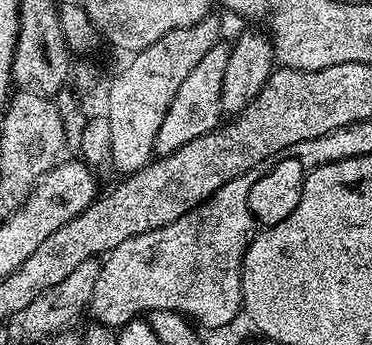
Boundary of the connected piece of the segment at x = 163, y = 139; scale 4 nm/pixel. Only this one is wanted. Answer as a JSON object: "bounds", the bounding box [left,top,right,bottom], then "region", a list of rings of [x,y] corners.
{"bounds":[155,41,230,156],"region":[[[223,41],[217,42],[213,49],[205,53],[205,57],[201,57],[193,73],[185,77],[185,81],[174,94],[174,99],[162,119],[155,138],[155,152],[158,156],[171,155],[181,145],[188,144],[189,141],[196,140],[197,137],[204,136],[205,133],[216,130],[220,126],[223,119],[223,110],[220,105],[221,87],[224,84],[225,68],[230,56],[230,46]]]}

